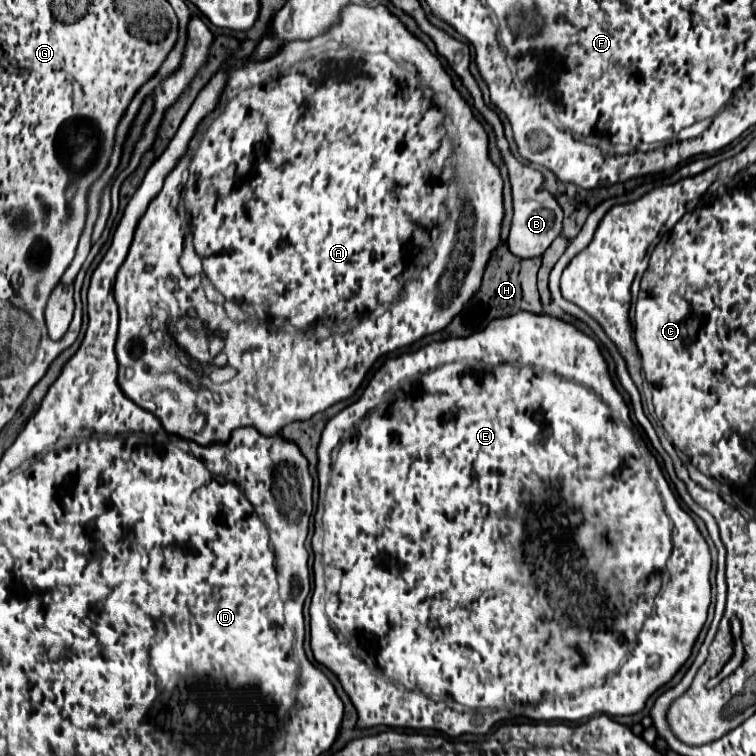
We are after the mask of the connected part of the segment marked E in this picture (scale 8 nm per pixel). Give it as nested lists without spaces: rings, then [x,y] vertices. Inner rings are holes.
[[[517,312],[513,316],[493,320],[485,330],[477,334],[432,342],[419,350],[386,360],[369,380],[363,396],[327,422],[321,434],[317,456],[319,501],[314,514],[315,588],[309,608],[311,648],[315,660],[337,674],[353,706],[357,708],[361,726],[371,728],[383,724],[391,728],[439,730],[447,736],[461,736],[485,734],[495,722],[519,716],[536,722],[572,723],[591,718],[595,714],[635,714],[645,706],[647,698],[659,686],[667,684],[689,658],[693,642],[697,640],[705,624],[707,608],[711,603],[709,546],[693,518],[679,506],[655,456],[632,422],[629,409],[621,394],[615,390],[607,372],[607,364],[599,352],[597,342],[579,332],[575,326],[547,314]],[[459,358],[477,360],[483,364],[457,362]],[[505,362],[529,364],[533,368],[509,366]],[[340,442],[337,458],[333,462],[331,452]],[[321,542],[327,544],[323,552],[325,580],[321,572]]]

